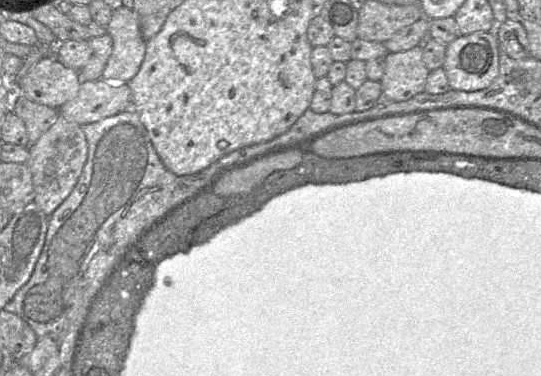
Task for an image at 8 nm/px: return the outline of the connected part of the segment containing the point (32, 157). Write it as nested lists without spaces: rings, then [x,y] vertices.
[[[58,114],[55,123],[36,142],[30,144],[28,150],[26,164],[33,179],[33,201],[49,217],[70,195],[82,173],[88,154],[87,140],[79,124]]]

